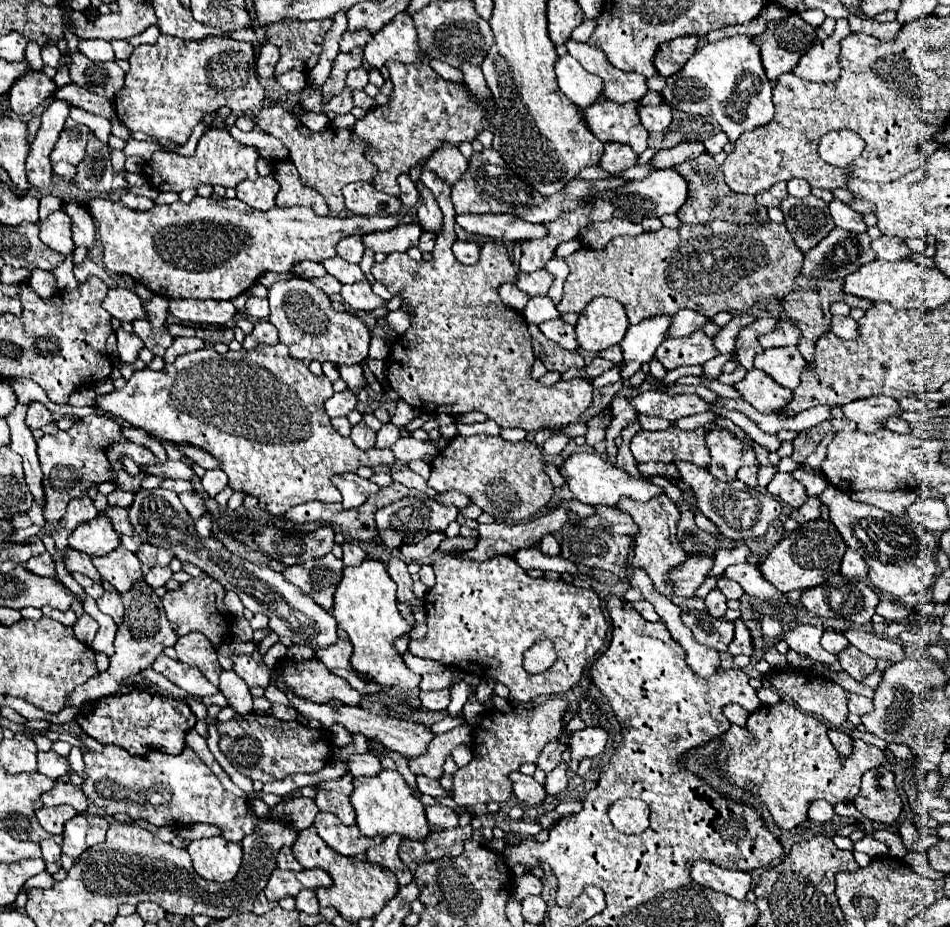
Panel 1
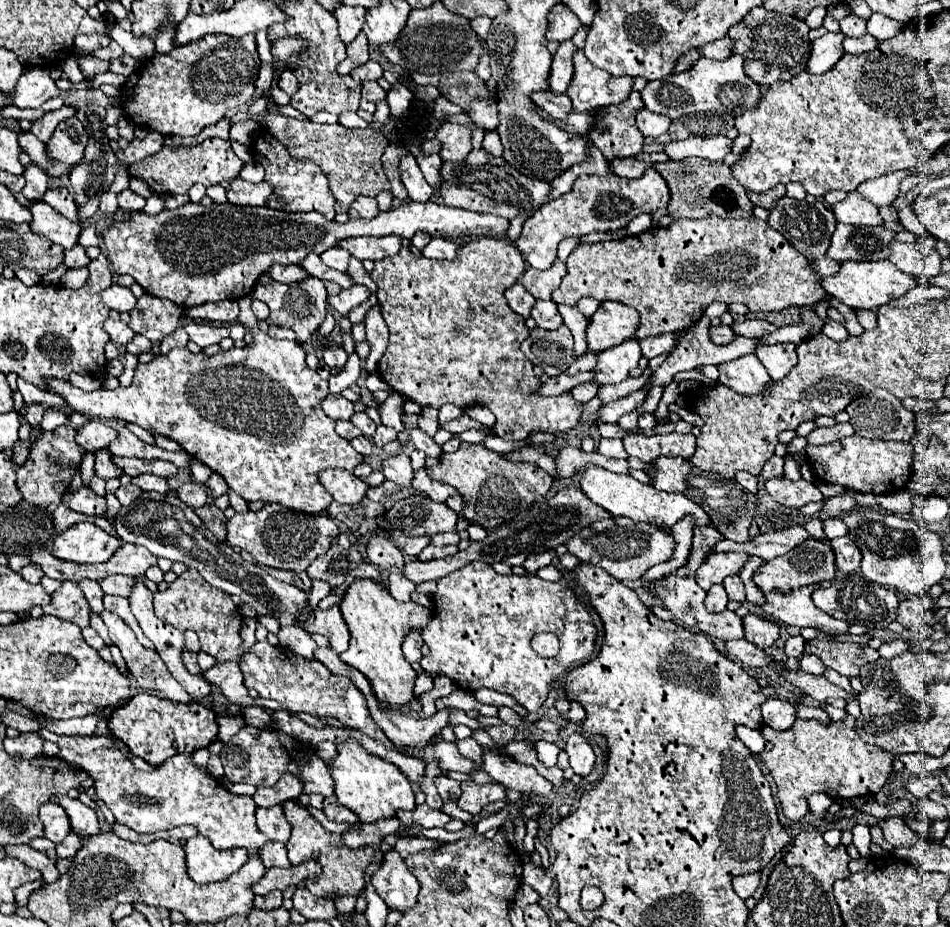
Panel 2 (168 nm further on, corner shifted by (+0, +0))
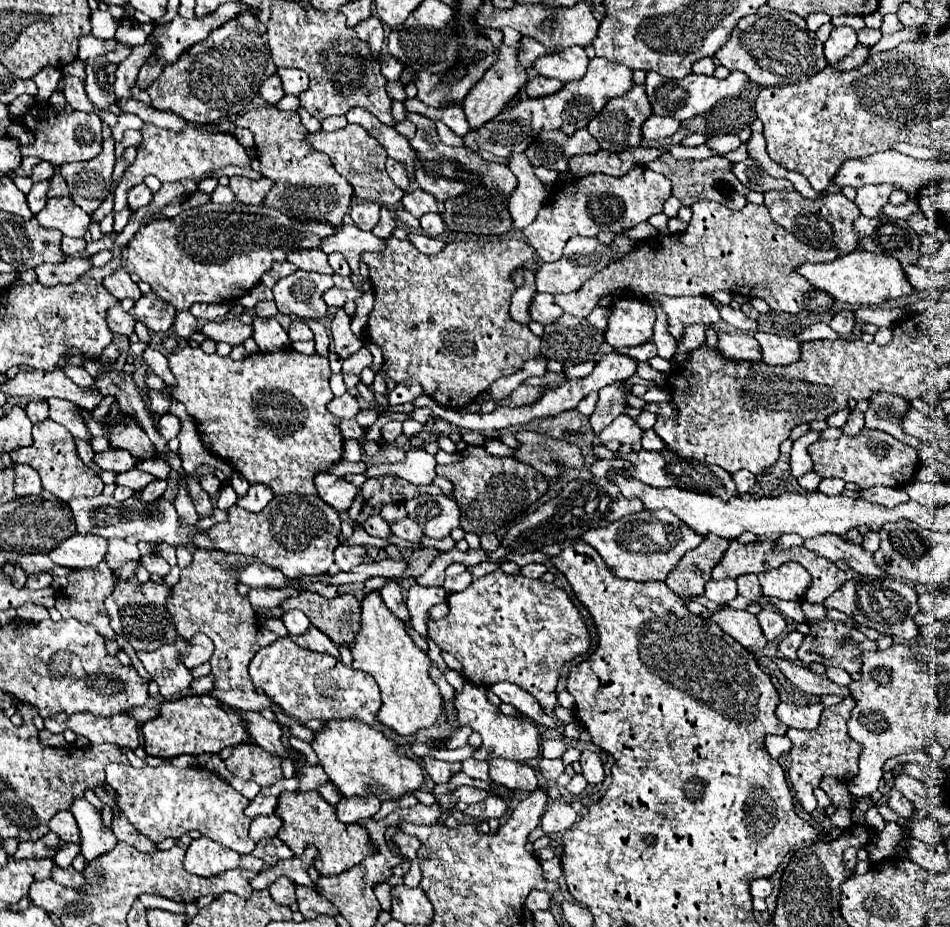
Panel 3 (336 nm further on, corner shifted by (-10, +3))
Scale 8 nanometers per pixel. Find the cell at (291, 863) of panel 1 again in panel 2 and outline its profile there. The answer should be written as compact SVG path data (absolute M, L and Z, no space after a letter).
M266 842L262 848L258 848L258 856L262 858L262 864L266 868L272 868L272 866L288 868L290 866L288 856L286 856L286 848L282 842Z

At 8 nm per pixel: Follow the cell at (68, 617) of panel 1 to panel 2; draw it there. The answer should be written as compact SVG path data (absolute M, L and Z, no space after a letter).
M62 582L62 586L52 594L50 604L44 608L44 614L56 616L60 620L70 620L80 628L88 626L90 606L76 582Z

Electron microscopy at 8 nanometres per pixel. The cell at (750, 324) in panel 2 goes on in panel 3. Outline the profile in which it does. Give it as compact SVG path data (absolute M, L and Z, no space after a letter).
M724 305L720 307L720 317L732 325L736 331L746 331L746 333L754 333L756 331L756 321L750 319L748 315L742 313L742 309L732 309L730 305Z

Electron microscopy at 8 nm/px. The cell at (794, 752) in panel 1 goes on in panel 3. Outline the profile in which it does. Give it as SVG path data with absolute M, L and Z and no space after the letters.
M846 697L842 703L826 707L820 717L820 725L814 731L800 731L800 729L788 729L786 735L794 741L792 749L786 757L786 771L790 775L792 789L796 793L798 803L804 807L804 811L812 813L816 809L816 799L814 799L814 789L820 785L824 777L834 777L842 779L842 783L850 783L856 773L858 773L858 757L862 753L862 745L852 741L848 735L848 719L854 709L854 699Z

